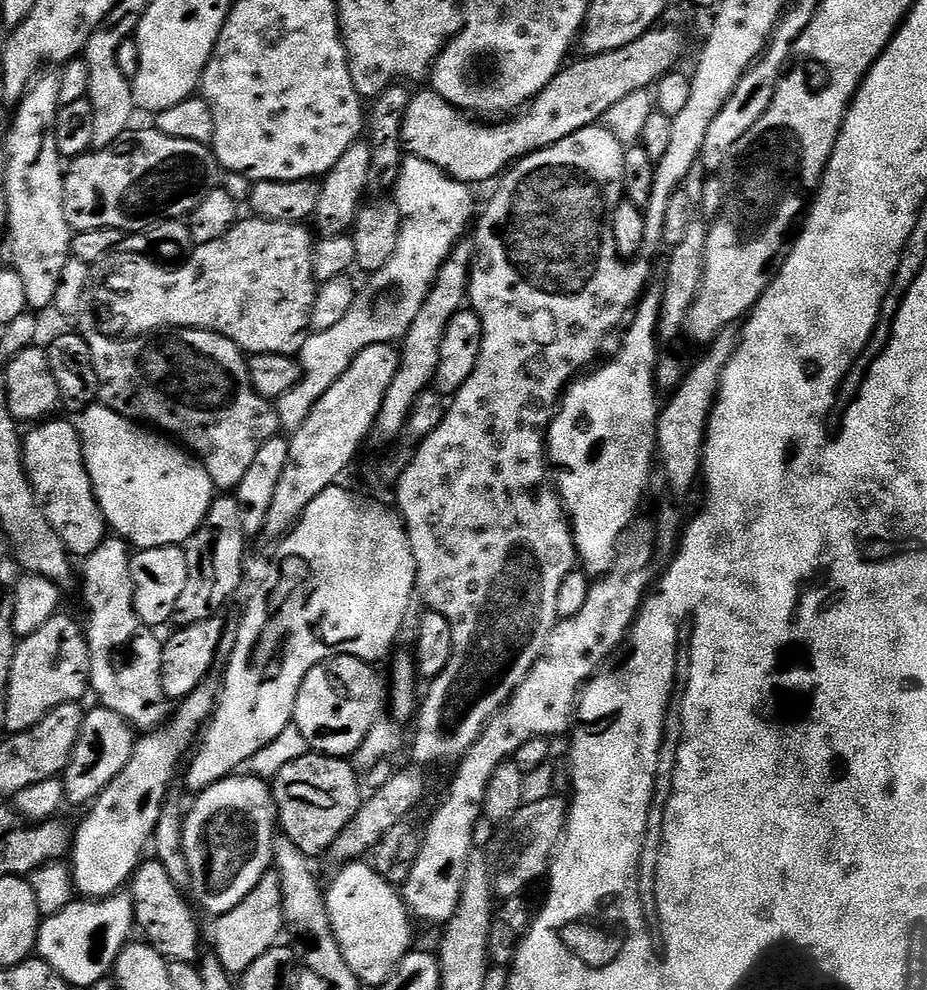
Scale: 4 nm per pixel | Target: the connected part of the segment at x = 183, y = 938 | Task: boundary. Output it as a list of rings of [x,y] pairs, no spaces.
[[[145,859],[136,869],[136,875],[130,881],[130,895],[136,915],[135,927],[144,931],[143,939],[154,950],[158,950],[158,954],[162,954],[169,962],[181,960],[190,964],[201,959],[200,924],[192,913],[193,905],[190,900],[188,905],[188,900],[184,897],[187,895],[176,887],[159,860]]]

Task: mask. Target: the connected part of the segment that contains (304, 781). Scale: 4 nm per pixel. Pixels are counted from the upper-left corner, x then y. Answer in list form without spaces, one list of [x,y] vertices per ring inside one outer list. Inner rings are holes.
[[[309,750],[302,758],[286,762],[286,766],[282,766],[282,770],[278,770],[278,774],[272,777],[270,787],[272,800],[276,804],[279,827],[283,835],[288,836],[290,842],[298,846],[298,850],[302,850],[302,854],[310,858],[323,857],[342,830],[345,830],[351,819],[358,814],[362,803],[362,795],[360,796],[362,780],[356,775],[358,772],[351,759],[342,756],[323,756],[320,752]]]

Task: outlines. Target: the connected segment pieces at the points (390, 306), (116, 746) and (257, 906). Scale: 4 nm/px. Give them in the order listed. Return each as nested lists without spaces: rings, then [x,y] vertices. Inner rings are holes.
[[[407,155],[404,158],[394,189],[394,199],[400,211],[398,250],[394,250],[394,258],[390,258],[390,262],[386,262],[386,266],[371,277],[373,286],[388,292],[388,296],[379,296],[376,292],[361,291],[357,295],[354,306],[350,306],[346,318],[342,318],[342,322],[338,322],[338,326],[333,326],[331,330],[312,332],[309,335],[307,342],[298,353],[304,376],[298,382],[298,386],[294,386],[292,392],[288,392],[274,404],[276,414],[280,417],[281,429],[295,430],[300,428],[302,422],[306,422],[306,418],[310,418],[310,410],[314,410],[318,398],[322,398],[322,394],[326,394],[326,390],[330,390],[330,386],[334,386],[334,382],[338,378],[342,378],[342,374],[346,374],[350,362],[354,362],[354,358],[362,350],[366,350],[366,346],[403,341],[404,335],[410,330],[410,325],[414,322],[418,310],[422,310],[422,304],[426,302],[426,296],[430,294],[430,290],[438,278],[438,270],[444,265],[448,255],[455,250],[456,245],[465,239],[464,231],[467,228],[469,231],[470,225],[473,223],[472,192],[473,189],[469,185],[456,180],[453,176],[448,176],[433,163],[426,162],[425,159],[420,159],[417,156]]]
[[[103,706],[89,707],[84,713],[82,734],[78,738],[78,746],[70,758],[68,768],[63,774],[64,798],[69,805],[91,805],[126,770],[126,762],[130,762],[130,754],[138,739],[131,724],[122,718],[122,714],[114,714],[114,710]]]
[[[274,870],[265,876],[226,914],[215,917],[212,928],[211,951],[222,962],[222,966],[229,974],[242,974],[266,954],[266,950],[277,947],[280,931],[285,931],[286,925],[282,914],[282,882]]]

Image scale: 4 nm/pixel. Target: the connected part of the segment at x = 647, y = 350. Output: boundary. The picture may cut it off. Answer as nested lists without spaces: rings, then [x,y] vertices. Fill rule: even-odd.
[[[651,292],[635,309],[630,320],[632,329],[625,334],[624,349],[616,360],[601,363],[583,378],[573,380],[548,428],[546,455],[554,469],[554,483],[570,517],[579,563],[592,578],[611,572],[618,556],[616,543],[631,526],[644,500],[652,464],[654,468],[658,456],[658,388],[654,381],[661,293]]]

